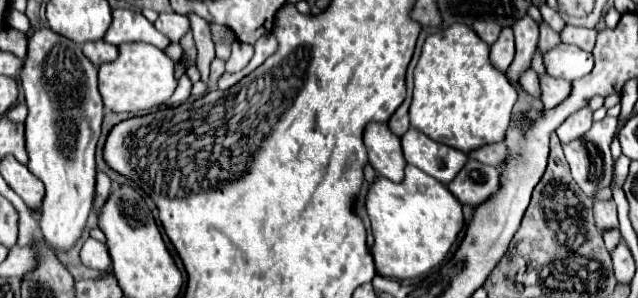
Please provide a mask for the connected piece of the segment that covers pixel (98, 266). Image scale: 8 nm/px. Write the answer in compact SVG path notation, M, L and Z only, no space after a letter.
M87 238L83 248L81 248L81 262L87 268L99 270L103 274L107 274L111 270L111 260L109 260L109 252L107 246L101 244L95 238Z

